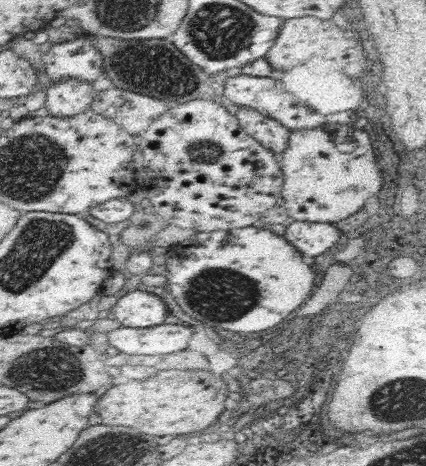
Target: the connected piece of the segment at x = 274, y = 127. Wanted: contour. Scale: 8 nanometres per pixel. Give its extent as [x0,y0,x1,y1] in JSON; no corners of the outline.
[236,106,288,157]

